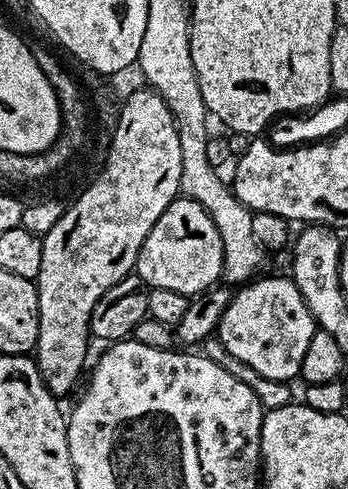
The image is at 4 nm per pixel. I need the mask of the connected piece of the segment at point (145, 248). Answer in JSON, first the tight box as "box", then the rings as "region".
{"box":[136,198,222,298],"region":[[[189,198],[171,202],[140,246],[136,274],[150,288],[176,290],[191,298],[215,287],[222,274],[222,239],[206,209]]]}

